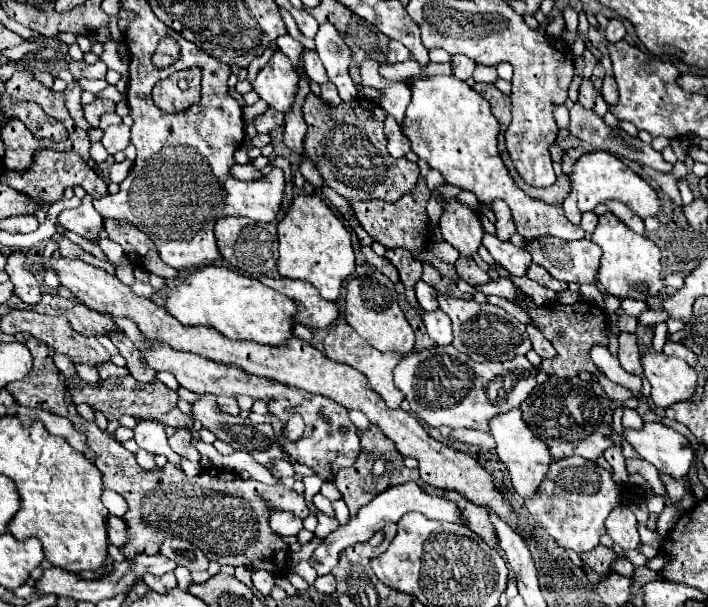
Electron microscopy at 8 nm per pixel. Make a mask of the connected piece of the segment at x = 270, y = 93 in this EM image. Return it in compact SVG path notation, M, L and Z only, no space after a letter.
M274 54L270 62L258 70L256 78L252 80L252 88L262 100L268 102L268 106L286 114L294 102L298 80L300 78L288 56Z

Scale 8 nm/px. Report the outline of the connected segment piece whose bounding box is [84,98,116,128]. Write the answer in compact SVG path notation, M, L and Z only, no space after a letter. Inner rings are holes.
M96 98L92 104L84 106L84 116L86 116L88 124L96 128L100 124L100 116L106 114L106 112L114 112L114 110L116 110L114 102L110 102L110 100L98 100Z

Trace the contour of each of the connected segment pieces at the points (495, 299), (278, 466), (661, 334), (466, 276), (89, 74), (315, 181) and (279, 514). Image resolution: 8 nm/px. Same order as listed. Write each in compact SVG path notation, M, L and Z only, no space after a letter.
M488 296L486 298L490 304L496 304L496 306L500 306L500 308L504 308L508 314L512 314L516 320L520 320L522 324L532 324L532 320L530 320L530 316L518 306L518 304L514 304L514 302L510 302L510 300L506 300L506 298L502 298L502 296Z
M284 459L271 461L269 463L269 471L276 479L293 477L295 474L293 466Z
M666 322L656 324L656 326L654 326L654 342L652 342L654 350L660 352L662 346L666 344L666 340L668 340L668 328L666 328Z
M458 258L454 265L458 276L471 286L484 284L490 280L488 272L484 272L484 270L482 270L482 268L480 268L474 260L468 260L468 258Z
M98 60L96 64L88 64L88 66L86 66L84 76L86 76L86 78L90 78L90 80L100 80L100 78L104 78L104 76L106 76L106 72L108 72L106 64L104 64L102 60Z
M305 158L299 165L298 170L303 174L304 178L314 186L322 187L324 185L323 178L309 159Z
M274 510L268 522L270 522L270 528L280 536L296 536L302 530L302 520L292 512L284 512L284 510Z

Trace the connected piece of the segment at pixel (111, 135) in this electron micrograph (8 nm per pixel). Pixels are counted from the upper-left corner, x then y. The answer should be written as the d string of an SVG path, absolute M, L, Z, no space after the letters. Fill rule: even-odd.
M124 124L106 128L104 136L102 136L102 144L108 154L116 154L116 152L124 150L130 144L130 128Z

